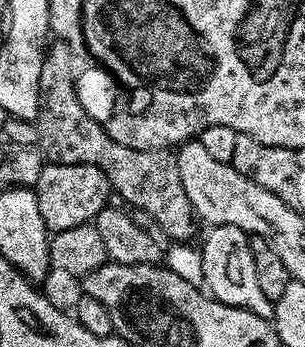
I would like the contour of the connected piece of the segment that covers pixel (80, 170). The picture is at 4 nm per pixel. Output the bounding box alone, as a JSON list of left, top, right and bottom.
[33,161,113,232]

